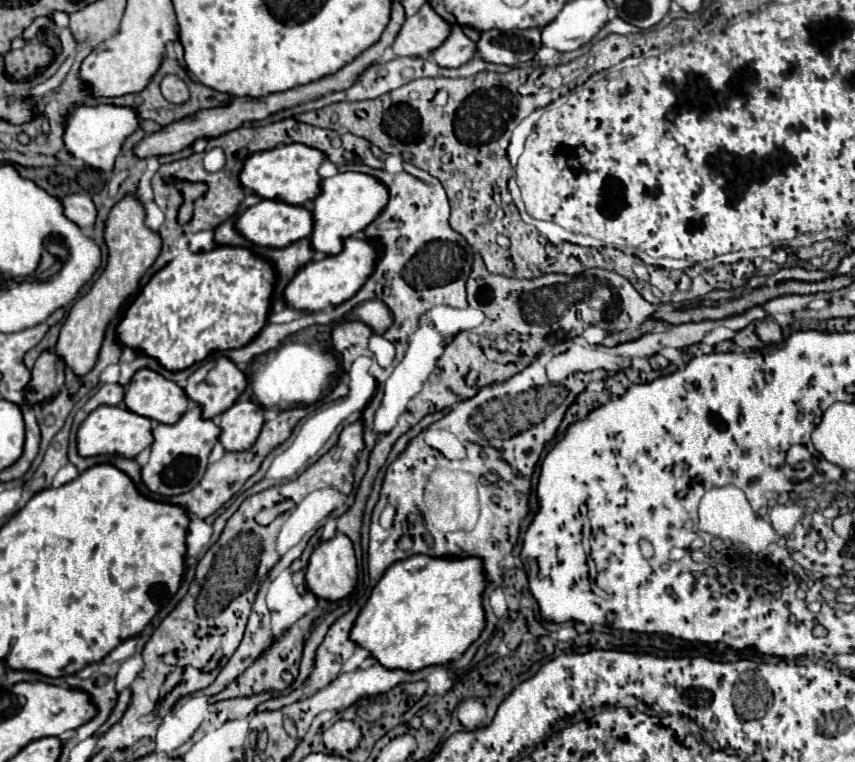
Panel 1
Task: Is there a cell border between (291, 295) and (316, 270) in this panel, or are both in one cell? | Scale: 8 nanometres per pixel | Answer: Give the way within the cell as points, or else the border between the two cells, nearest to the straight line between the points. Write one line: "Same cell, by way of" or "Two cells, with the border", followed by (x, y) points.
Same cell, by way of (303, 300)

